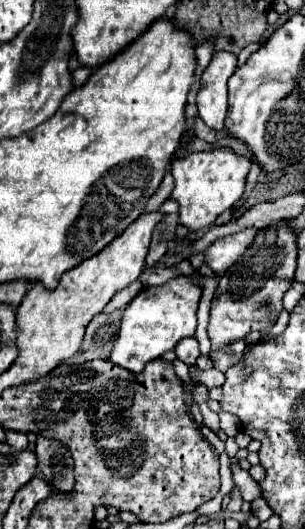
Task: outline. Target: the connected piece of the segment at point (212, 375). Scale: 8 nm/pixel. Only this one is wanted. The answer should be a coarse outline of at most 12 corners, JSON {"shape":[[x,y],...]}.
{"shape":[[189,367],[193,380],[202,382],[208,390],[221,387],[224,373],[215,367],[203,371]]}

